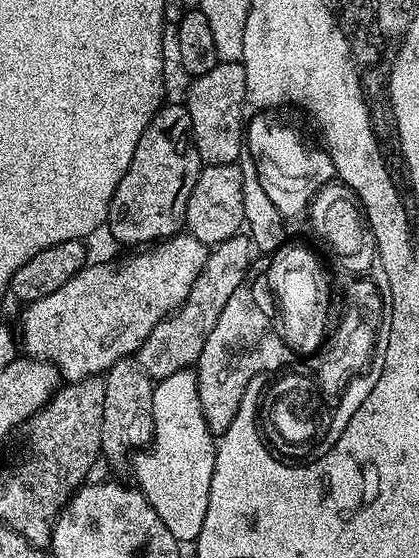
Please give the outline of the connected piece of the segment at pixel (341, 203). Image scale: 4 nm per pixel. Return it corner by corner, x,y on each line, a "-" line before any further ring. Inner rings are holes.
335,181
333,183
329,183
328,185
324,185
318,192
314,195
314,200
310,202
310,206
308,208
308,216
310,215
310,227
314,230
314,235
319,239
320,242
323,243
324,246
327,247
328,250
334,254
334,259
339,263
340,266
343,267
346,271
362,271
358,273
366,273
370,266
375,266
376,263
376,248
374,245
374,234
370,231
370,222
366,220
366,211
362,208
362,202
358,200
358,194
351,189
351,187
347,187
345,183
341,181

